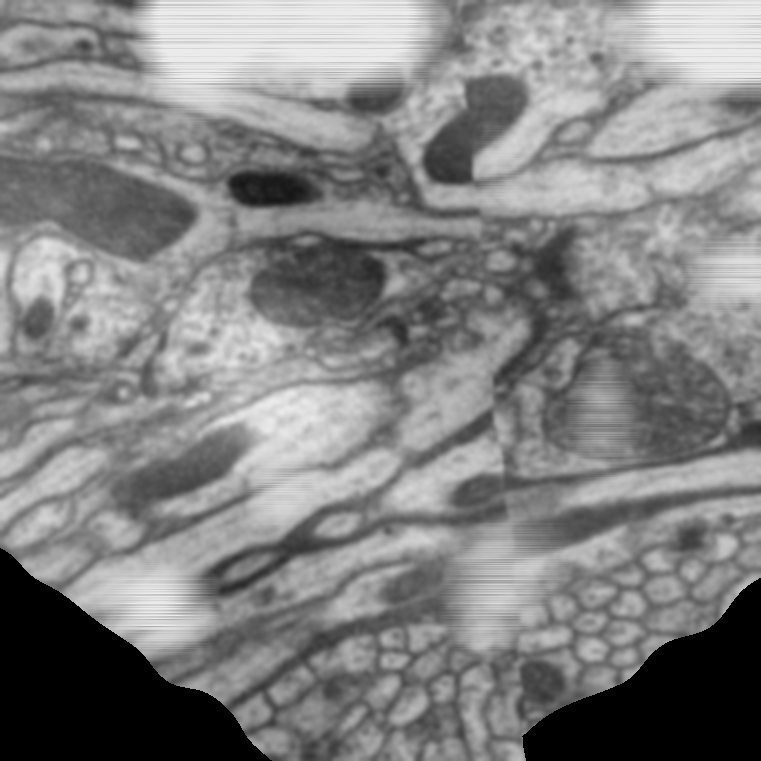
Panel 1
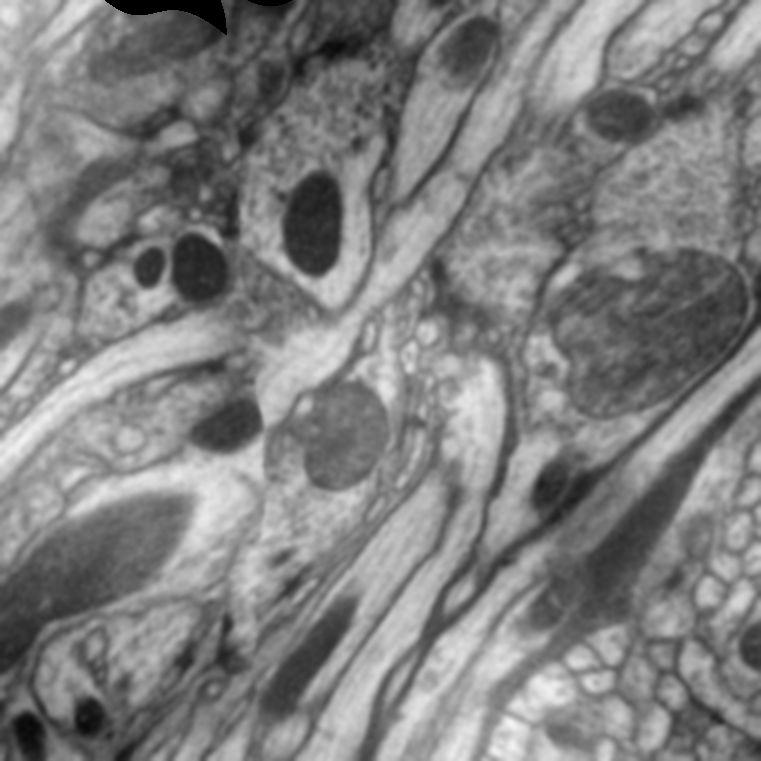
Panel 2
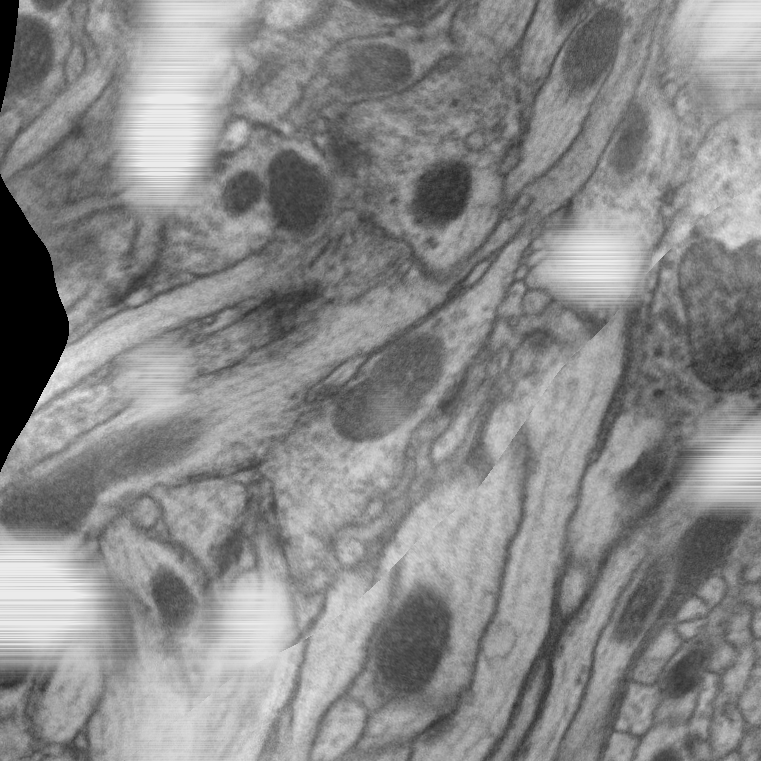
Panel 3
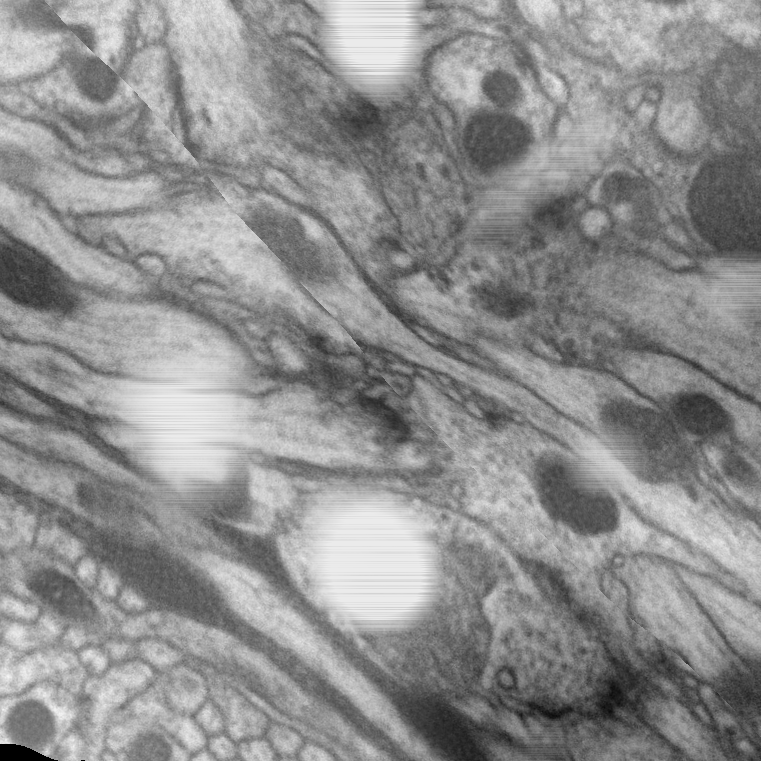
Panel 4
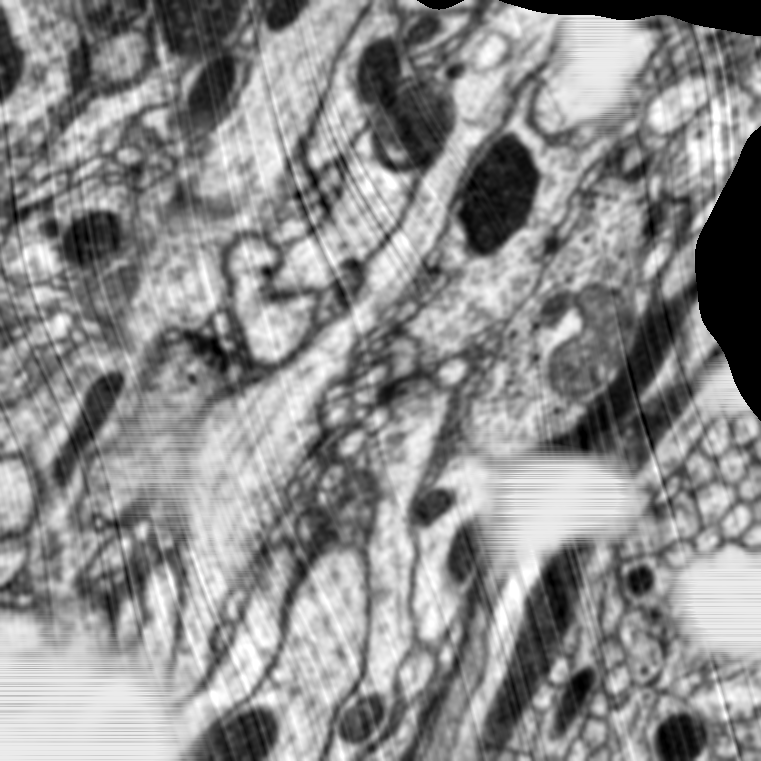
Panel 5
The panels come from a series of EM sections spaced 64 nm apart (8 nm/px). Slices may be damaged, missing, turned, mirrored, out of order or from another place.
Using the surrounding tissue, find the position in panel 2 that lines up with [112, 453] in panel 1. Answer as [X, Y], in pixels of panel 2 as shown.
[244, 732]

